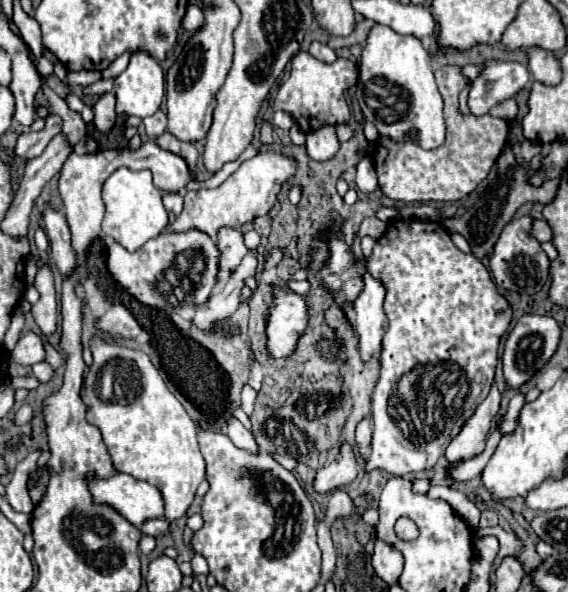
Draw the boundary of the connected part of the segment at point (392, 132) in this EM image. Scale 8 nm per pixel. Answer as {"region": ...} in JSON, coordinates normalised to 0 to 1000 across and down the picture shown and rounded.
{"region":[[[657,42],[632,103],[629,171],[643,201],[660,208],[671,228],[706,238],[717,235],[720,218],[734,218],[731,238],[748,252],[783,238],[780,167],[762,130],[759,93],[738,63],[702,59],[681,42]]]}

